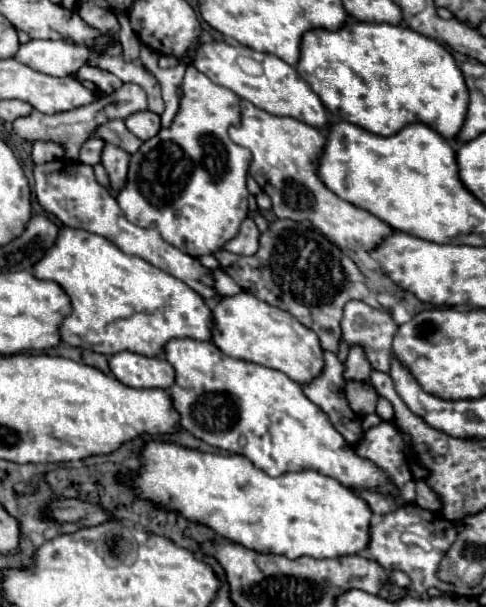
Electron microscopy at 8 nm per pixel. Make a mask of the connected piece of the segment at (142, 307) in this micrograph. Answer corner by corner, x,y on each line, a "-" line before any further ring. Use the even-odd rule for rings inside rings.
61,227
55,243
35,263
33,275
55,281
69,295
71,313
61,323
59,335
71,347
89,347
103,355
133,351
153,357
173,337
211,339
211,309
201,295
145,259
119,251
101,235

